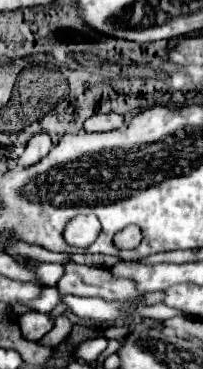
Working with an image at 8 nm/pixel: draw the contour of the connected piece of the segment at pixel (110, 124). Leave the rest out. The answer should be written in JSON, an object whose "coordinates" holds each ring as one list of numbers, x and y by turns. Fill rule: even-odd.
{"coordinates":[[108,113,108,115,92,115,84,121,84,129,86,131,112,131,118,129,122,125,124,117,116,115,116,113]]}

